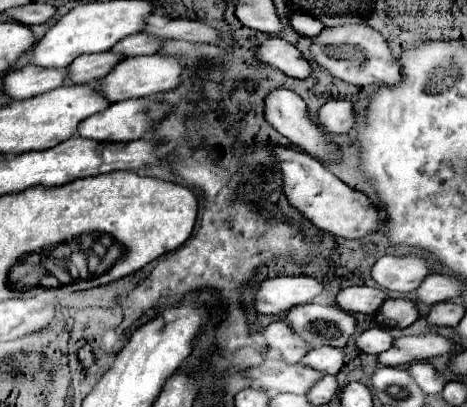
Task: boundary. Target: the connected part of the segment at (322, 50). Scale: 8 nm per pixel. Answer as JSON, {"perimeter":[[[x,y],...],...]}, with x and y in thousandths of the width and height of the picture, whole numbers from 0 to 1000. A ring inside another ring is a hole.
{"perimeter":[[[741,59],[741,64],[711,64],[711,69],[698,64],[690,84],[672,88],[664,108],[664,133],[681,162],[698,167],[702,182],[762,211],[788,211],[788,206],[839,211],[861,192],[857,157],[839,138],[831,108],[801,69],[784,59]]]}

